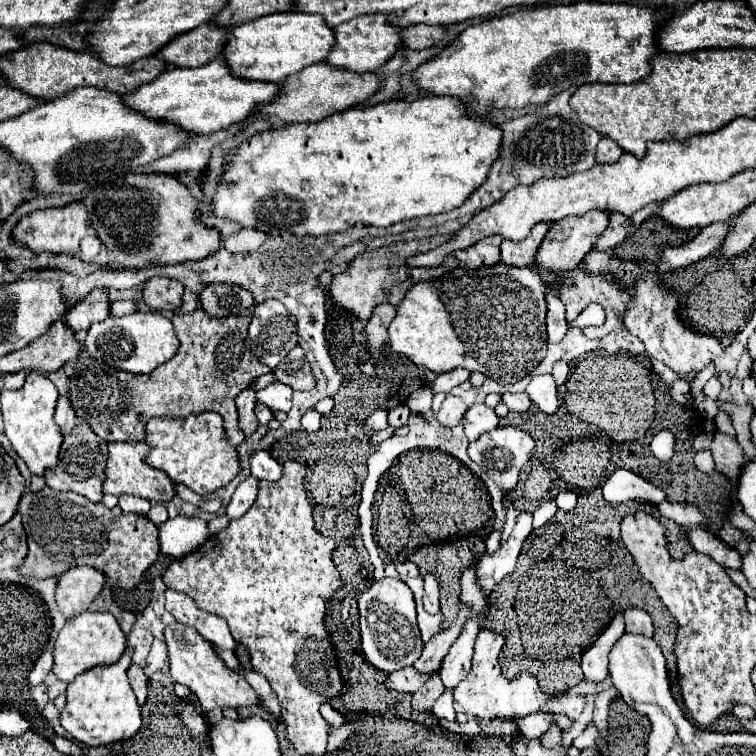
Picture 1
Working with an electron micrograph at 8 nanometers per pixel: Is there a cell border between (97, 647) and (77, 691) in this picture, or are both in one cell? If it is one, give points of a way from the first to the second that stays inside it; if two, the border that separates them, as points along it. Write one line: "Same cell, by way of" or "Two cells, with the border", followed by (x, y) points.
Two cells, with the border (67, 683), (73, 682), (80, 674), (87, 673), (87, 671), (97, 669), (100, 666), (116, 665), (116, 662), (123, 658), (127, 647)

